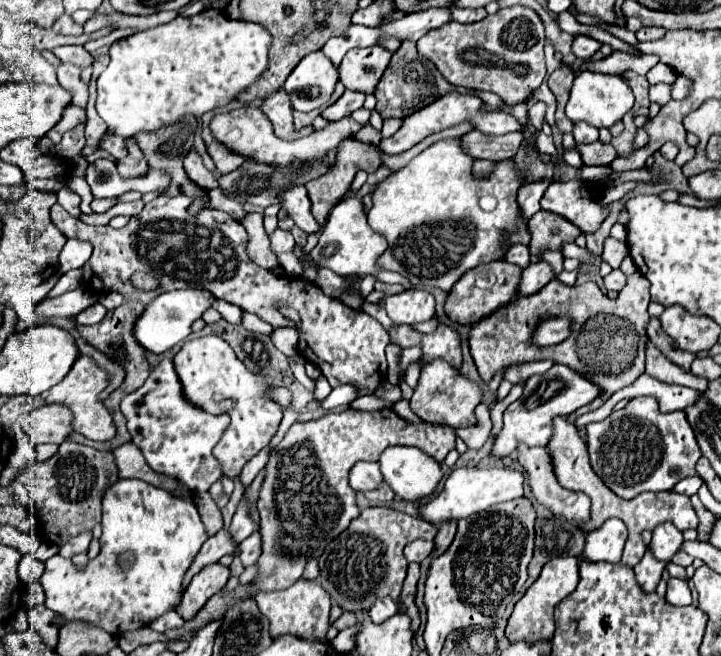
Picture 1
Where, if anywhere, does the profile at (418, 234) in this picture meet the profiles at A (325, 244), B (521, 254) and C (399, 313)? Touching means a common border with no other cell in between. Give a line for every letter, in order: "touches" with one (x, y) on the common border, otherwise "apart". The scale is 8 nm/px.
A: touches (384, 251)
B: touches (515, 244)
C: touches (421, 288)

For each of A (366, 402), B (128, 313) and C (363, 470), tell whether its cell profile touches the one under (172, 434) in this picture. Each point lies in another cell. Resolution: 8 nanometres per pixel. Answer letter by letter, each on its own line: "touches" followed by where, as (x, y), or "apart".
A: apart
B: touches (122, 411)
C: apart

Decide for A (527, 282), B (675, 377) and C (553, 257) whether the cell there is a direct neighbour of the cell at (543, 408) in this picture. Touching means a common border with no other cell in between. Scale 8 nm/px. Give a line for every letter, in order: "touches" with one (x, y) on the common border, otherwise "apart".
A: apart
B: apart
C: apart

